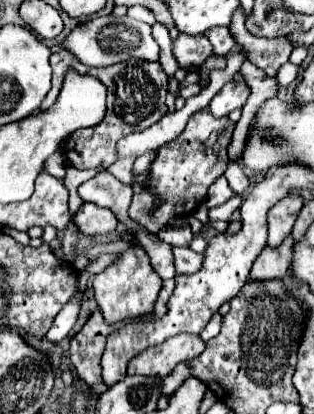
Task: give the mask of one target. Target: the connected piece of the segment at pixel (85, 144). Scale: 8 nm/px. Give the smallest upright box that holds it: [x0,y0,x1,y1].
[40,51,168,171]

